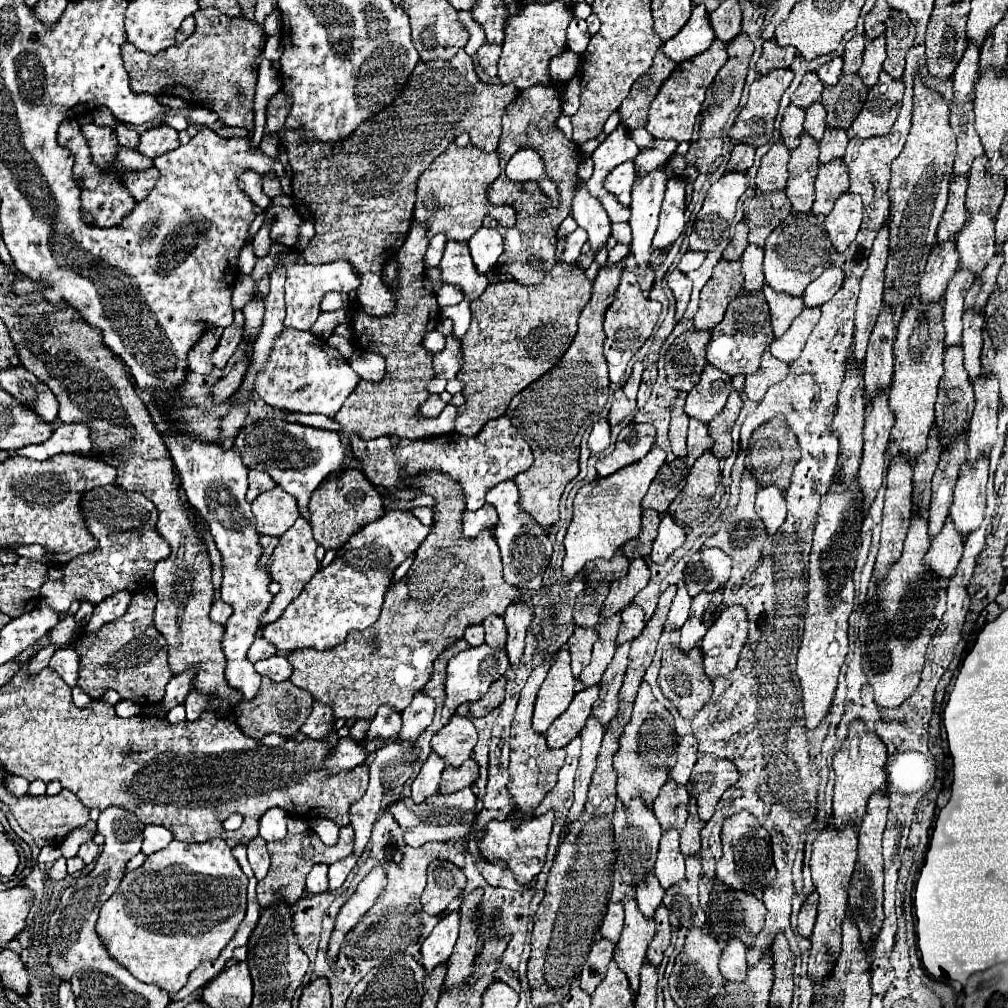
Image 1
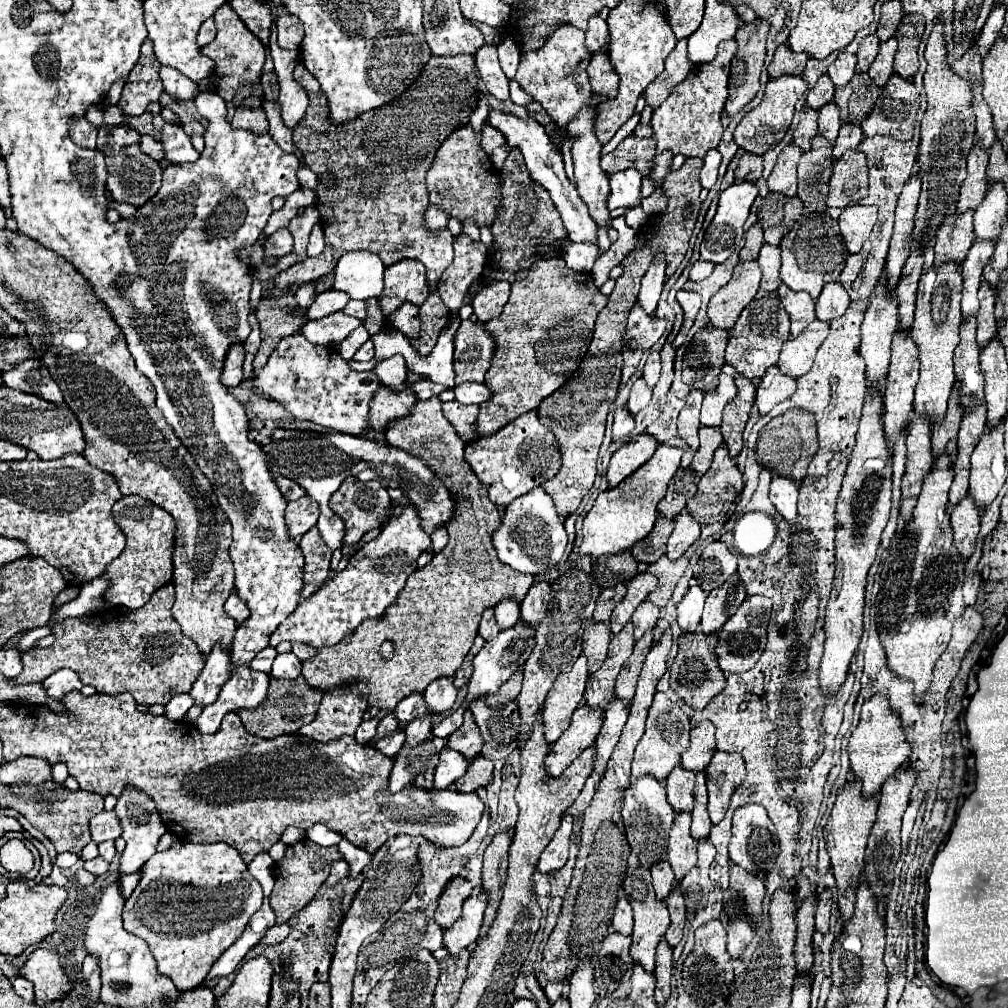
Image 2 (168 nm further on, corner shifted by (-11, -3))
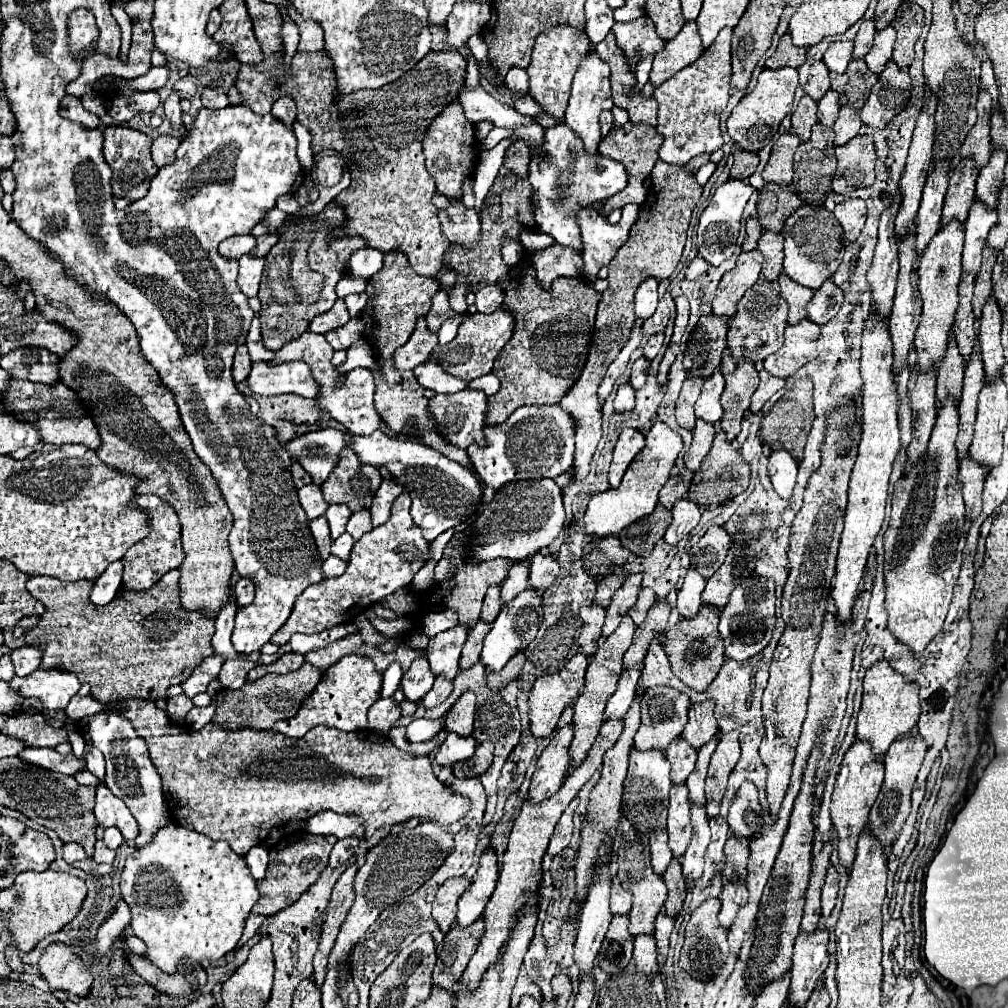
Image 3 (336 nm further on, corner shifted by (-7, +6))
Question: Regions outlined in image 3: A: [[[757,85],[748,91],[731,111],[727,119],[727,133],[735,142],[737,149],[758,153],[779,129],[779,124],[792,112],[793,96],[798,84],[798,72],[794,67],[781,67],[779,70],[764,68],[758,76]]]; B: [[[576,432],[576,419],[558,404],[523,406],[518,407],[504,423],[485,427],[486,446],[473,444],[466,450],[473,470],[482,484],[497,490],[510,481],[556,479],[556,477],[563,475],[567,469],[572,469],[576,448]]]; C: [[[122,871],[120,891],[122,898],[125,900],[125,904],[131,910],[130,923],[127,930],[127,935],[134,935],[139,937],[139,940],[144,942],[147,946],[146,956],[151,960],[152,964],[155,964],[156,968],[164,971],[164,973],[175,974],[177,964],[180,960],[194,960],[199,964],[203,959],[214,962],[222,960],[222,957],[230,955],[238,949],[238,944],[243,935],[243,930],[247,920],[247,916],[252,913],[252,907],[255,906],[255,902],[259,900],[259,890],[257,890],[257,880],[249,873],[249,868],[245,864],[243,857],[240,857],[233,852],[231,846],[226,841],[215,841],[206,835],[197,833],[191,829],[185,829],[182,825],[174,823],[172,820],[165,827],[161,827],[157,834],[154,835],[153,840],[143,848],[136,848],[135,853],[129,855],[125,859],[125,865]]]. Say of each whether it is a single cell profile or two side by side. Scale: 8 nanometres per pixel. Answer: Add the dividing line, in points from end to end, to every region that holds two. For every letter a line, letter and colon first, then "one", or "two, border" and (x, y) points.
A: one
B: one
C: one

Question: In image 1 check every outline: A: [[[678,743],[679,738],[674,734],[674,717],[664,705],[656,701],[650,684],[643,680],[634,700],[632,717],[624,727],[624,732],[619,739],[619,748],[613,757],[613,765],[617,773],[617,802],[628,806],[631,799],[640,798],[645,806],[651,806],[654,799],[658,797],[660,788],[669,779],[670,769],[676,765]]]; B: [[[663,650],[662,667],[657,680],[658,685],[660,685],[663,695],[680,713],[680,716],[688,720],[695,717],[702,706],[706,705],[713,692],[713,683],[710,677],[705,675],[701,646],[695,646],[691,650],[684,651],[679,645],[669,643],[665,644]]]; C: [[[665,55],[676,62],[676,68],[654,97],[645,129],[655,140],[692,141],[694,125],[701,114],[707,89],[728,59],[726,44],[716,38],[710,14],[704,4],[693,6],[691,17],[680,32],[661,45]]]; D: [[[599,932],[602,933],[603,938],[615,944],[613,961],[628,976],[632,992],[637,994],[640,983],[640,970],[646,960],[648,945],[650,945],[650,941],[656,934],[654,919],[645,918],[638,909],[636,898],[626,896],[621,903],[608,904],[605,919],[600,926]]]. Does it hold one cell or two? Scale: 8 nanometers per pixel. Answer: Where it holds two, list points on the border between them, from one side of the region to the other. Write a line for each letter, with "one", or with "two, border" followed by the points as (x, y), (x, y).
A: one
B: one
C: two, border (716, 38), (702, 52), (676, 64)
D: two, border (622, 902), (624, 920), (619, 939), (615, 944)

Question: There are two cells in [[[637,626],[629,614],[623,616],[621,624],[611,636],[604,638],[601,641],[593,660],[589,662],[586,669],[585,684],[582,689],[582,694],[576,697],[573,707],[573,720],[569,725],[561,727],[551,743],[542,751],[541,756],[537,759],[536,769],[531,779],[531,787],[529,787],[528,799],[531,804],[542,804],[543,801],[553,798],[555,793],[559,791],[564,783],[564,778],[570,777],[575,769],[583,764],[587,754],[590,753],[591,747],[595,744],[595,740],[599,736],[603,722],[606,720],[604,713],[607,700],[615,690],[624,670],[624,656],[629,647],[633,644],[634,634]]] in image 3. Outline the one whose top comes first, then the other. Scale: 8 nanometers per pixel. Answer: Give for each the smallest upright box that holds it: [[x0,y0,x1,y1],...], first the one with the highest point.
[[564,614,637,778],[528,724,573,804]]

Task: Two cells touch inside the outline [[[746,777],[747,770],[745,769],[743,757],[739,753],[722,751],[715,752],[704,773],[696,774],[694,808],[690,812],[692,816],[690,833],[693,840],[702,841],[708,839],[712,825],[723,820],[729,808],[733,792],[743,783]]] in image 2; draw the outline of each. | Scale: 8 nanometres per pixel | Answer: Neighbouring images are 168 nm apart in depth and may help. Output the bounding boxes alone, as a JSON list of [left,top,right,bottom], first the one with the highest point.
[[704,751,747,825],[690,773,712,841]]

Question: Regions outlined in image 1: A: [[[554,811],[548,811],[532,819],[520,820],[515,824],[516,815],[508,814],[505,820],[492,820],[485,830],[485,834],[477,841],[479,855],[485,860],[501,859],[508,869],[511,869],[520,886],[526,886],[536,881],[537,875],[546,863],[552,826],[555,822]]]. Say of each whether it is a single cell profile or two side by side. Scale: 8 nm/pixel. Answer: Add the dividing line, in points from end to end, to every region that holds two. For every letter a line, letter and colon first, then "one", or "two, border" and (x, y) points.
A: one

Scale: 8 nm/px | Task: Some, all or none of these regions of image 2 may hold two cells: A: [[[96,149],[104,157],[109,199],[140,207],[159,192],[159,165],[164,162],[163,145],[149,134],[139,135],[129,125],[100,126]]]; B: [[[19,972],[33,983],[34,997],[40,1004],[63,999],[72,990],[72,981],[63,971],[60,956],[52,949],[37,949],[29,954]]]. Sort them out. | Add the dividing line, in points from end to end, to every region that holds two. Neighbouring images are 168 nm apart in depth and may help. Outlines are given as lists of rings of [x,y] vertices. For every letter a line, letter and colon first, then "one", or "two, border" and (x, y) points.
A: two, border (140, 135), (139, 148), (160, 164)
B: one

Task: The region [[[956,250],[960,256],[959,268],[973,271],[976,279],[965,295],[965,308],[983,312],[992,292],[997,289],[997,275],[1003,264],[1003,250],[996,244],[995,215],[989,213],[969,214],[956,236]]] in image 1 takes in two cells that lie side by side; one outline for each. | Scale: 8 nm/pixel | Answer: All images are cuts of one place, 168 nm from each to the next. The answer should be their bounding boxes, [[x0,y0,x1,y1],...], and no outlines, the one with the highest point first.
[[956,214,996,276],[965,246,1003,312]]

